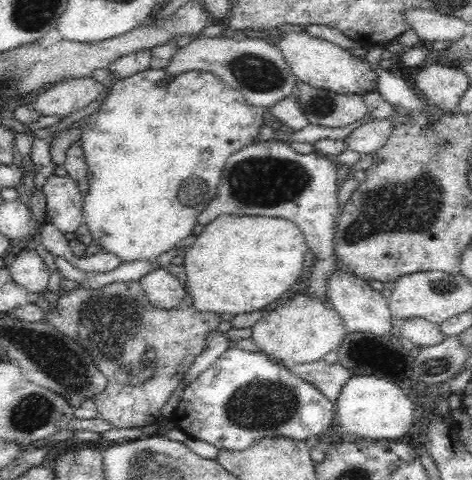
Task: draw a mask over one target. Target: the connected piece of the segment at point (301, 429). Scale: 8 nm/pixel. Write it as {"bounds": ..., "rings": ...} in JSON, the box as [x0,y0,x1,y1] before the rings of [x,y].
{"bounds":[170,345,335,451],"rings":[[[234,345],[190,387],[186,387],[170,419],[178,430],[214,445],[218,451],[244,451],[257,440],[271,436],[284,436],[301,442],[318,436],[335,423],[335,405],[314,385],[292,373],[283,361],[276,361],[267,353],[243,351]]]}

